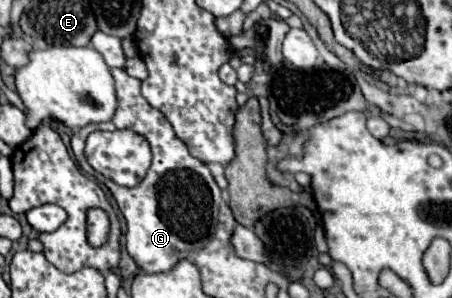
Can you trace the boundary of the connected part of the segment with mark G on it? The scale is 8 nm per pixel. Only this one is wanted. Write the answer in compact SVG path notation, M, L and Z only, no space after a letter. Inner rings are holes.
M112 69L114 81L116 81L116 97L118 97L118 109L114 117L108 123L98 125L86 125L78 129L72 139L72 151L78 161L78 165L94 175L100 183L104 183L110 193L114 195L126 223L126 249L130 257L136 261L138 267L142 267L148 273L160 273L168 271L176 261L188 257L194 259L196 251L208 245L208 239L212 237L220 205L222 205L222 191L216 185L210 169L206 163L200 163L194 155L190 155L188 147L184 147L184 141L172 131L172 125L160 111L156 111L140 93L140 79L130 77L124 69ZM130 127L136 133L144 135L150 141L152 147L152 165L146 177L132 189L124 189L116 185L114 181L94 173L90 163L84 157L84 141L92 131L112 131L112 129L124 129Z

